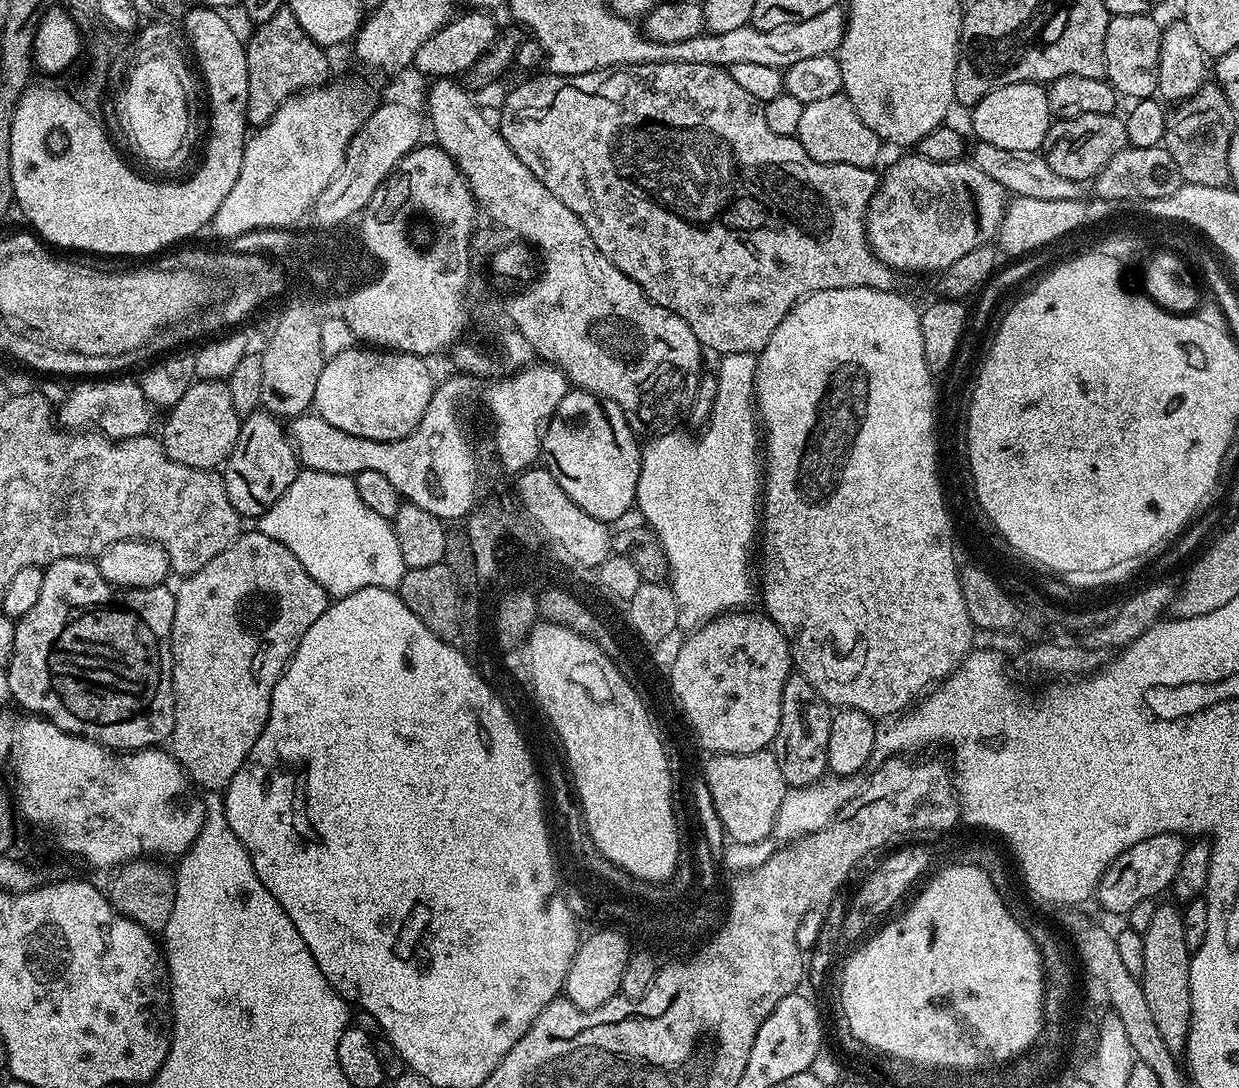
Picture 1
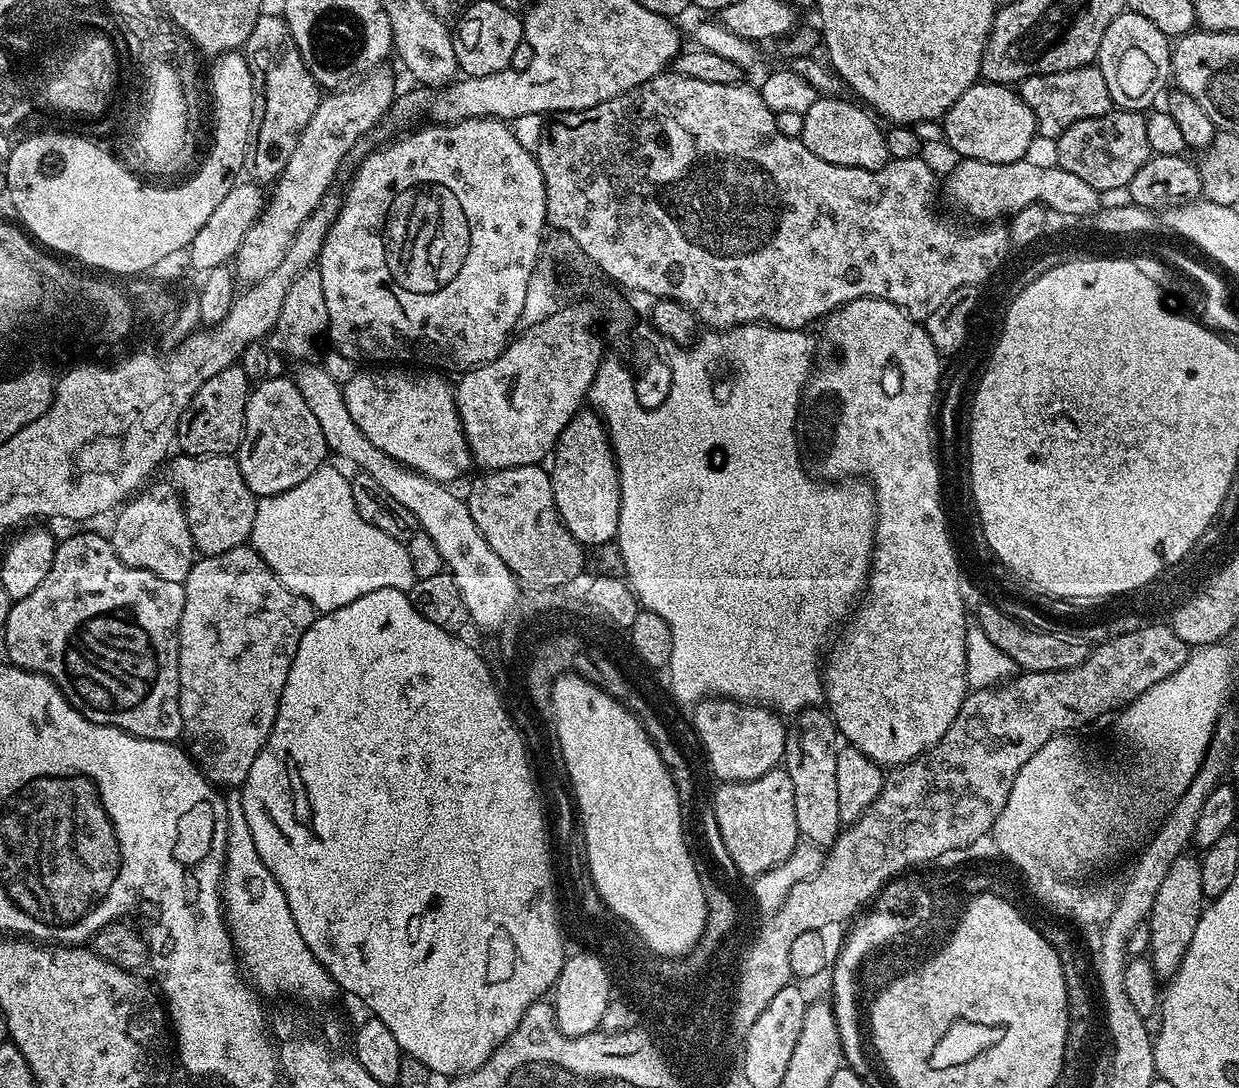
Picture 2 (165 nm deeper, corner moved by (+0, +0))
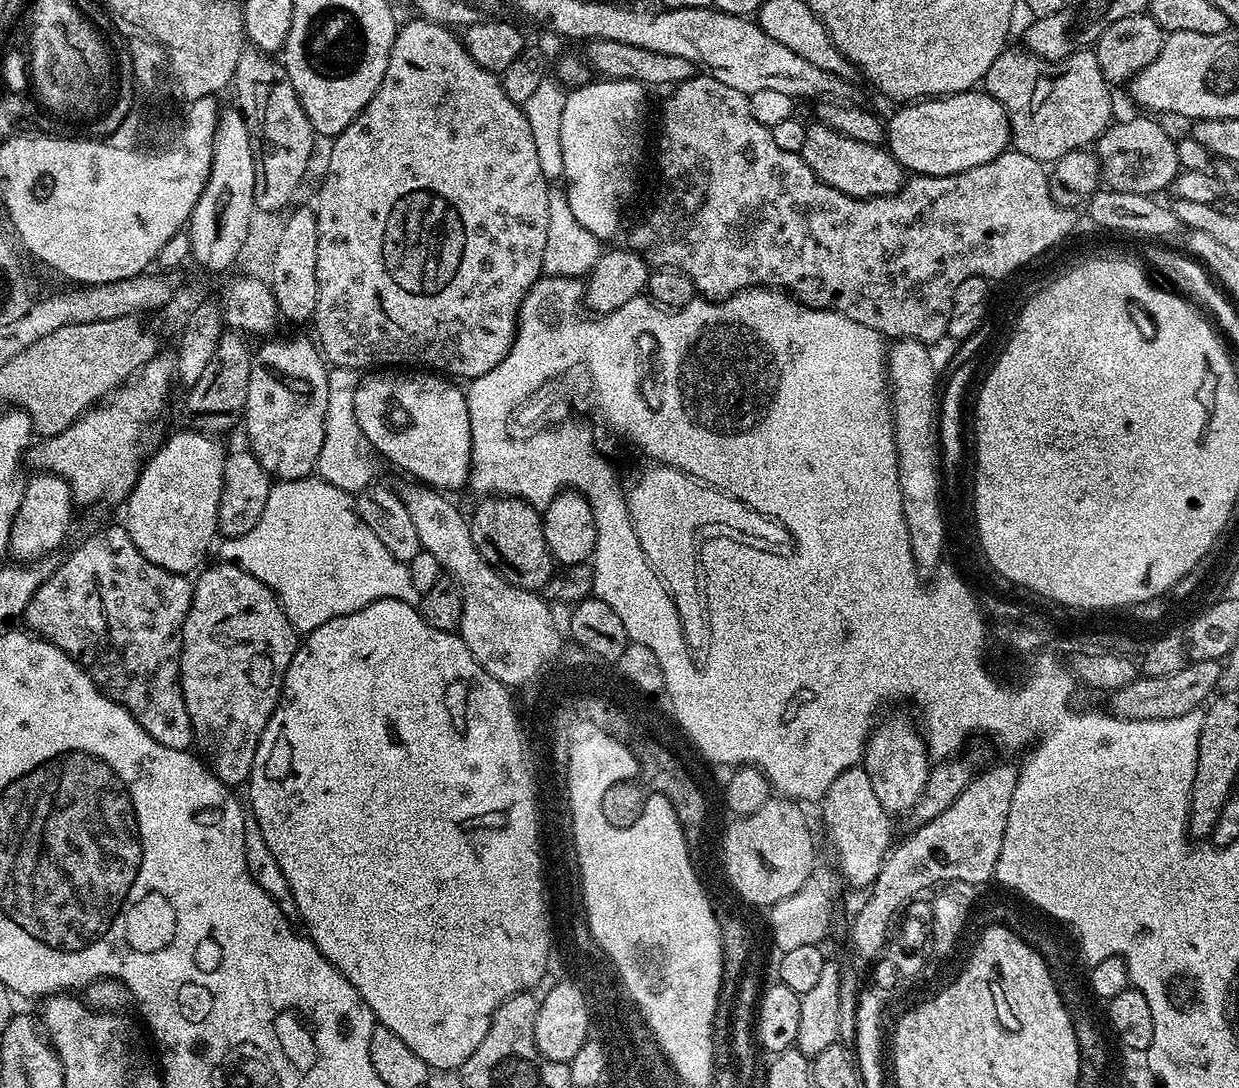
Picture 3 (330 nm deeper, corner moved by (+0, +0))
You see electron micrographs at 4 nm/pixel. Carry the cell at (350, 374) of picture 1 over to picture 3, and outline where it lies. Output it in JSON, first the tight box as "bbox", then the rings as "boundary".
{"bbox":[354,370,472,490],"boundary":[[[372,370],[359,377],[354,389],[354,414],[358,426],[362,430],[365,440],[373,449],[376,448],[392,464],[397,464],[404,472],[409,472],[409,477],[415,478],[419,483],[435,490],[449,490],[460,488],[469,483],[472,470],[472,435],[470,434],[470,414],[468,413],[468,397],[463,387],[453,382],[447,375],[437,374],[432,370]]]}

